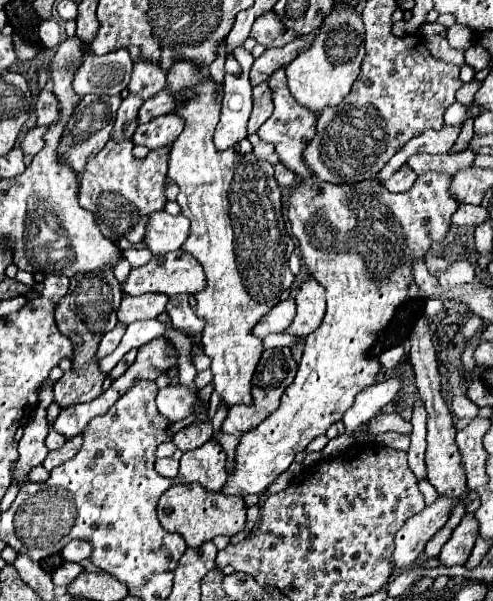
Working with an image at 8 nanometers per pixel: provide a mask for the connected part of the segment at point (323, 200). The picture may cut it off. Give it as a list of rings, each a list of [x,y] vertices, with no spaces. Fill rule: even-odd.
[[[426,172],[418,176],[414,186],[406,192],[392,194],[376,178],[364,180],[358,184],[336,186],[316,176],[302,180],[292,188],[288,218],[292,224],[292,234],[298,240],[300,254],[310,274],[326,288],[326,314],[322,324],[306,336],[304,356],[296,372],[294,382],[284,390],[278,410],[266,418],[258,428],[242,434],[236,456],[234,470],[228,474],[228,482],[222,488],[222,494],[250,496],[262,494],[288,466],[294,462],[294,456],[320,434],[342,420],[344,412],[352,406],[354,396],[374,384],[374,378],[380,370],[378,358],[368,358],[366,350],[374,344],[376,334],[392,320],[394,310],[408,294],[408,284],[412,282],[412,260],[422,258],[432,242],[444,240],[450,230],[450,218],[458,210],[458,202],[448,194],[450,176],[438,172]]]

